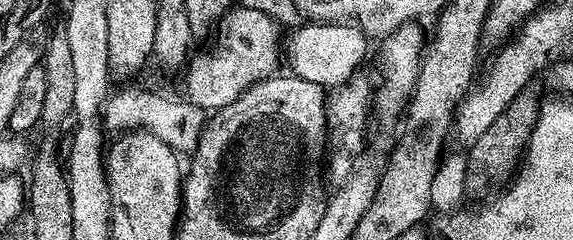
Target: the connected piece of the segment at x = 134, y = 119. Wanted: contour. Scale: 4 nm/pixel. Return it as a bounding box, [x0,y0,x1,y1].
[102,85,205,153]

